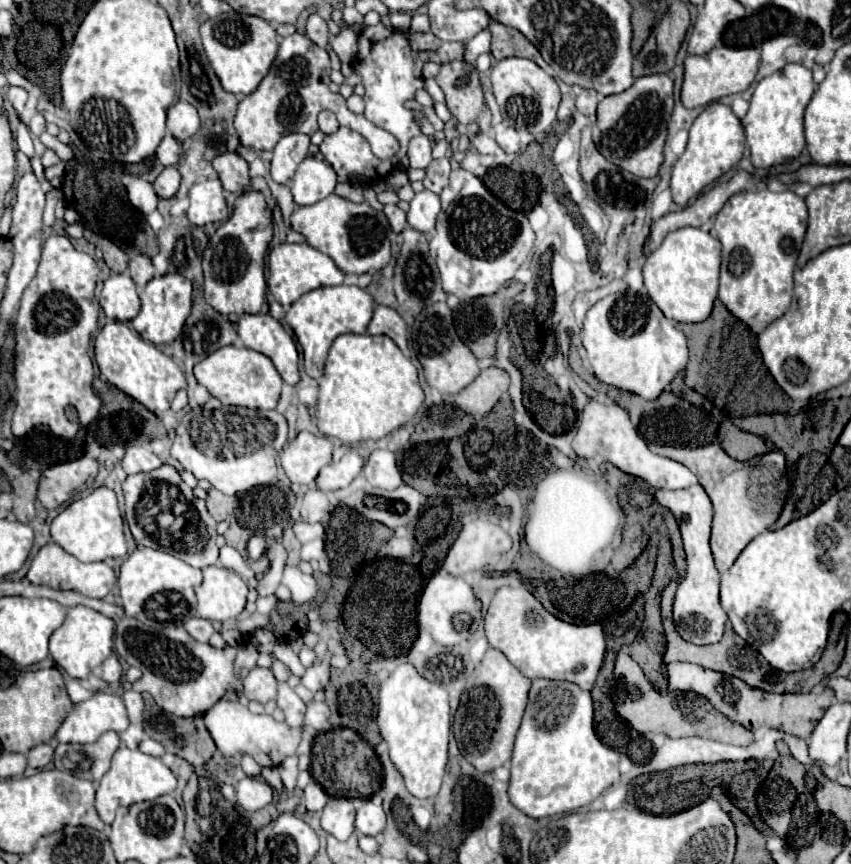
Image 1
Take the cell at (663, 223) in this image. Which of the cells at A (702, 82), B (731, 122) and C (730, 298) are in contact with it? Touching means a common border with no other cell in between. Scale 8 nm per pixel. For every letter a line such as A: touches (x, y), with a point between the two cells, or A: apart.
A: apart
B: touches (692, 199)
C: touches (724, 203)

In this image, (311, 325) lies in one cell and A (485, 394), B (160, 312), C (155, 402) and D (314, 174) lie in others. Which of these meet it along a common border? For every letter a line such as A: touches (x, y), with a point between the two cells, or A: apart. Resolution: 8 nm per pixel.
A: apart
B: apart
C: apart
D: apart

